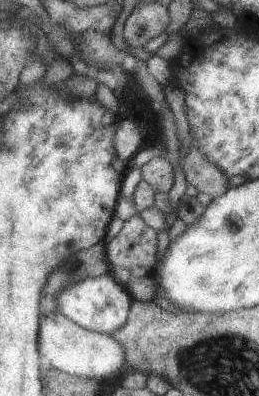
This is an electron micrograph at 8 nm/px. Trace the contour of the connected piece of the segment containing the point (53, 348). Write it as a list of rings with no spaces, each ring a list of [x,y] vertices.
[[[60,311],[50,312],[41,320],[40,353],[46,363],[60,372],[80,378],[94,378],[102,380],[120,377],[129,368],[124,344],[111,336],[83,328],[61,314]]]

